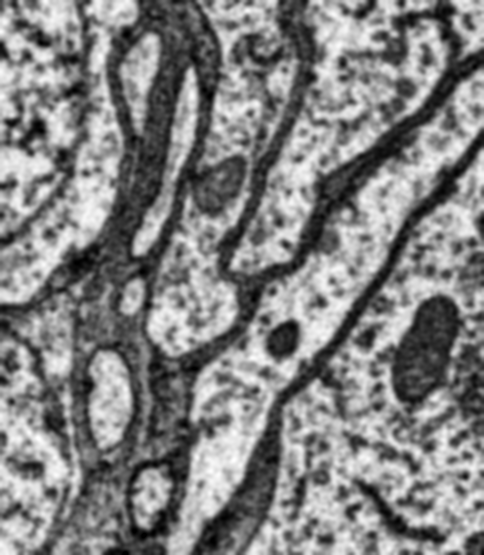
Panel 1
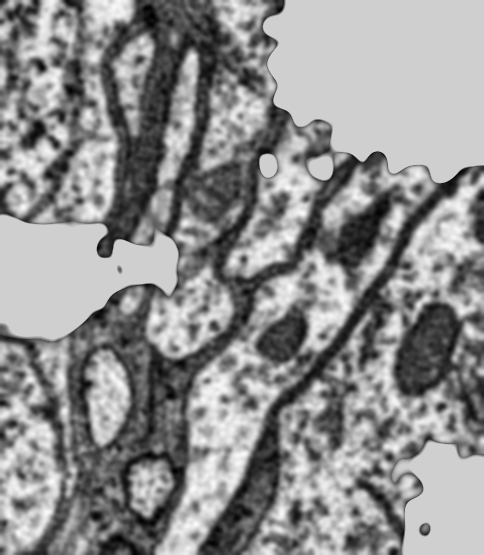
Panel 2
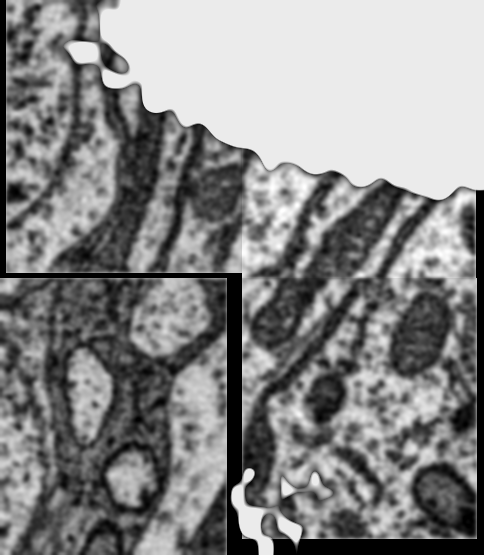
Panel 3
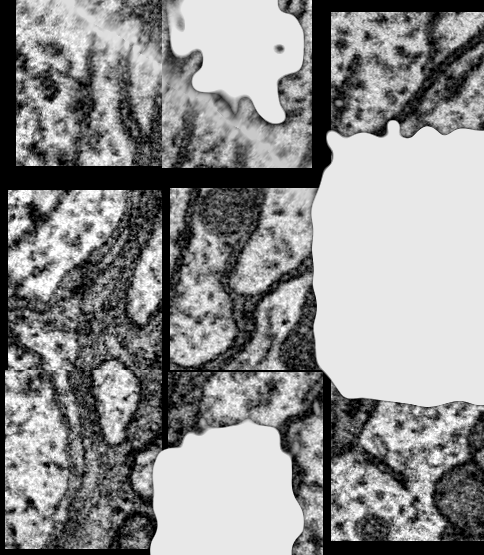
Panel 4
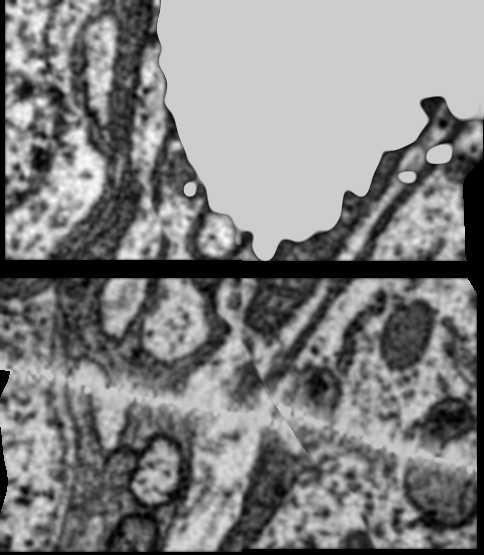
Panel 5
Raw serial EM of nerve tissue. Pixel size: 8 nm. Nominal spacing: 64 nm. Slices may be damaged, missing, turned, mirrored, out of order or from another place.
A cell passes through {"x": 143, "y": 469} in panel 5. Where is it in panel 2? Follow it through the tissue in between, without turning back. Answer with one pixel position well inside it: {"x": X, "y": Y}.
{"x": 149, "y": 483}

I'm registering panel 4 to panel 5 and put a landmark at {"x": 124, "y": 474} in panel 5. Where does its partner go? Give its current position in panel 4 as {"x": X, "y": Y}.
{"x": 124, "y": 465}

